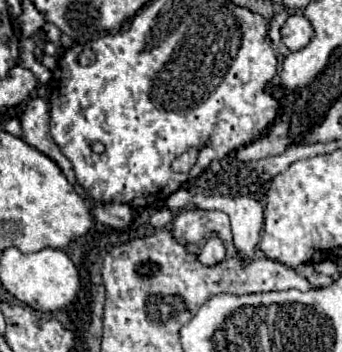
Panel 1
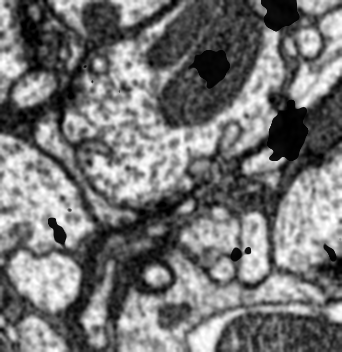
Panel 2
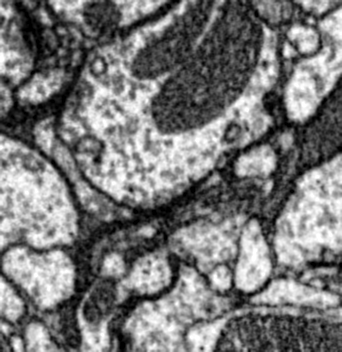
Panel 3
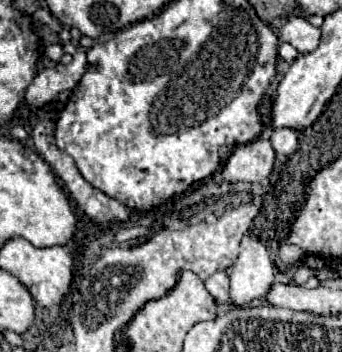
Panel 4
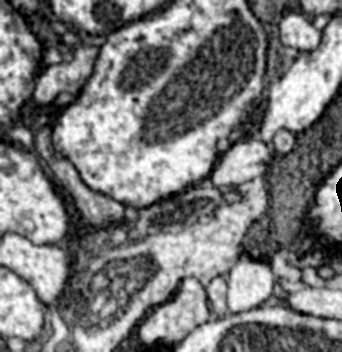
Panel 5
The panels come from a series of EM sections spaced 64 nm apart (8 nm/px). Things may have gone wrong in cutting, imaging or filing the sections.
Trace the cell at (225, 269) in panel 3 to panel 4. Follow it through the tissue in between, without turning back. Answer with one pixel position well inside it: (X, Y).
(218, 285)

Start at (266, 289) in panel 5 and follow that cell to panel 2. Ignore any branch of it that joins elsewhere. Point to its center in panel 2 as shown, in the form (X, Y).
(255, 264)

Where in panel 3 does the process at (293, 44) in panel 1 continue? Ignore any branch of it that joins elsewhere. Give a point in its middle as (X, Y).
(305, 39)

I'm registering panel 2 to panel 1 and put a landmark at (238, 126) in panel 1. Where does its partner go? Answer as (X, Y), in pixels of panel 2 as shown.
(252, 136)

